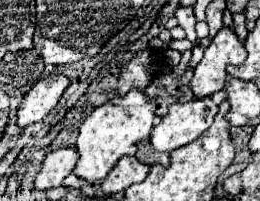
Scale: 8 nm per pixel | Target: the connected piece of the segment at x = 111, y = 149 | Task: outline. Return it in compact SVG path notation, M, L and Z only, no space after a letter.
M132 89L126 97L116 97L106 101L102 107L96 107L80 127L76 141L80 159L72 173L90 183L104 181L108 171L118 163L120 157L134 155L136 145L148 139L152 131L152 121L154 121L154 107L140 89Z

